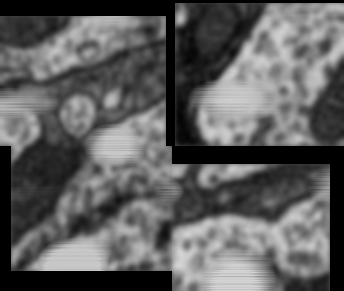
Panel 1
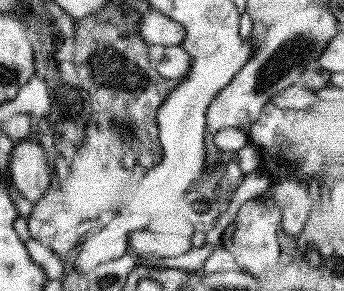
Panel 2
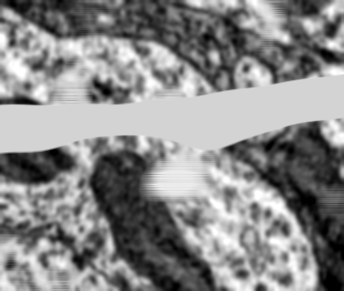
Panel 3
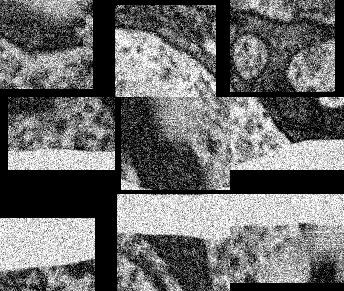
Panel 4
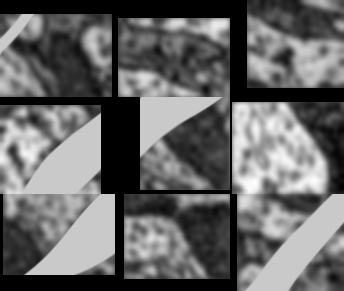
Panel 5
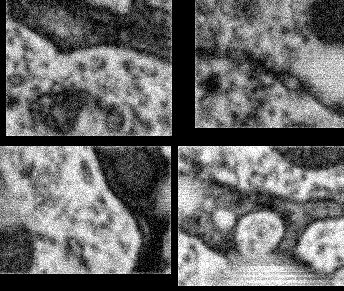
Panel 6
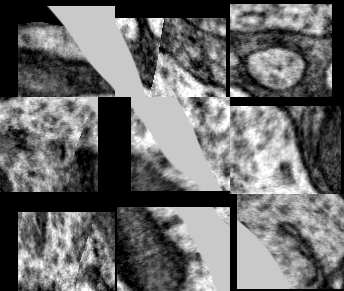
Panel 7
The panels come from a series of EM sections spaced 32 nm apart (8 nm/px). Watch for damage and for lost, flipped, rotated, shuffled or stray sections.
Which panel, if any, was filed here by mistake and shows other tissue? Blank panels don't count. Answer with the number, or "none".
2

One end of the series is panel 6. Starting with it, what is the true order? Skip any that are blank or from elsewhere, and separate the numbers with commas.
6, 7, 1, 4, 3, 5

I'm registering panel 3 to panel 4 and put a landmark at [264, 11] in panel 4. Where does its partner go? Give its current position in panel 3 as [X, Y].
[262, 32]

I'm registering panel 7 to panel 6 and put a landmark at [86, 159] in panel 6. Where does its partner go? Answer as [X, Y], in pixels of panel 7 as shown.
[286, 161]

